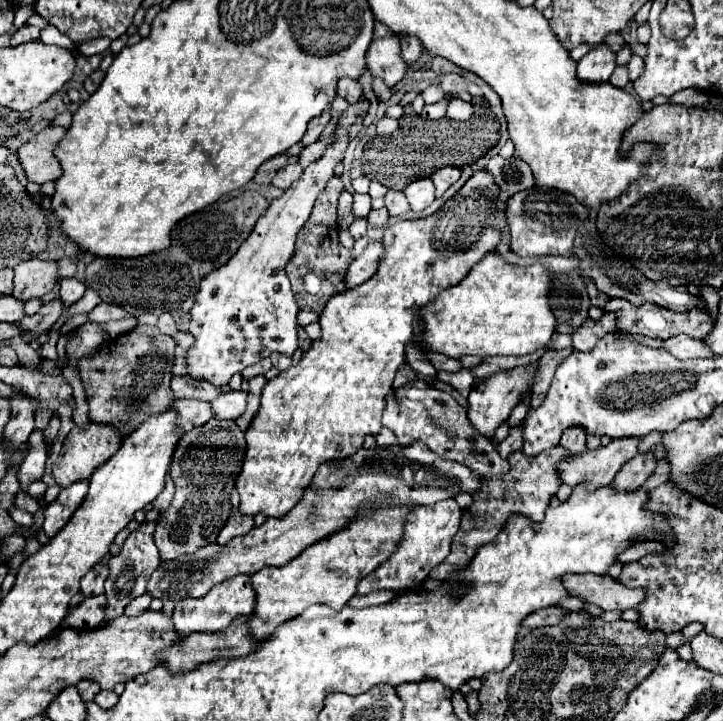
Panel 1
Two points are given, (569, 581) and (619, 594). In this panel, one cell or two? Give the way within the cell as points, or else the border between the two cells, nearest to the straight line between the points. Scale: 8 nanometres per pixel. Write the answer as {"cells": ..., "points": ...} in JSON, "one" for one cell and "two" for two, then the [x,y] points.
{"cells":"one","points":[[594,585]]}

